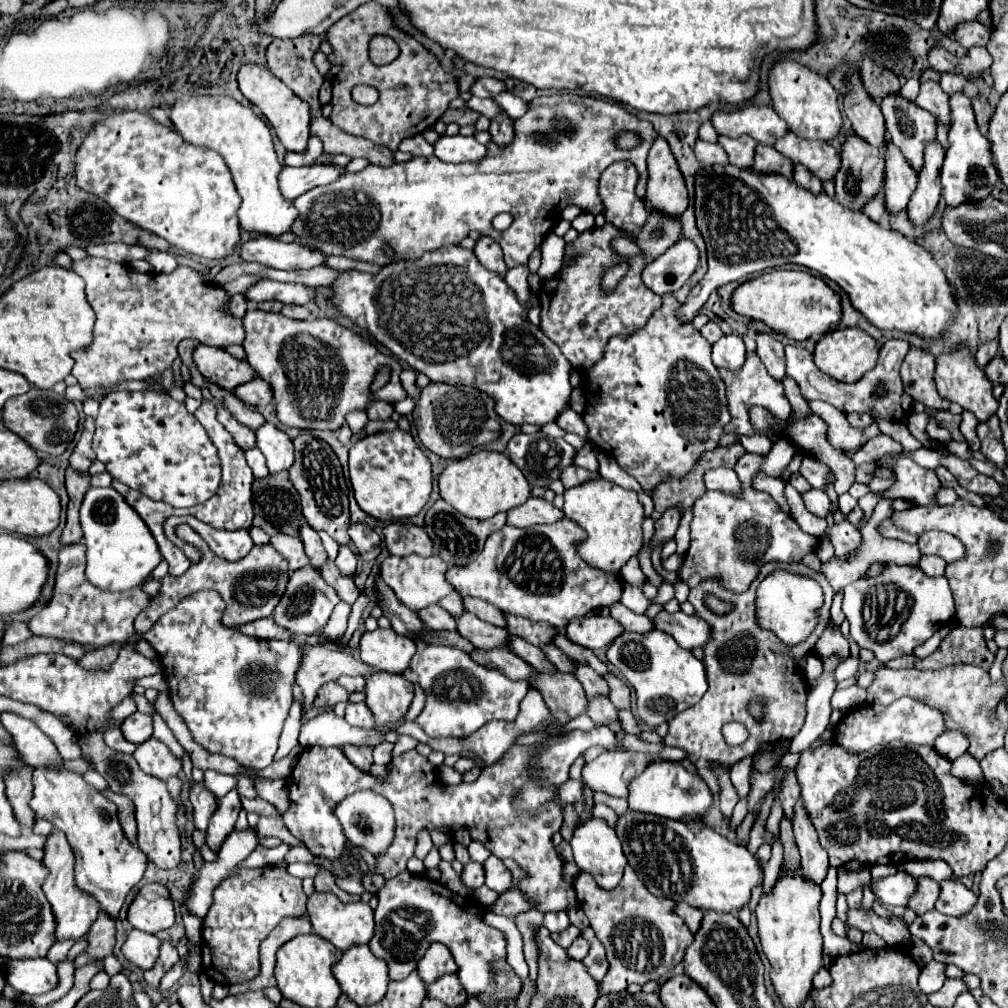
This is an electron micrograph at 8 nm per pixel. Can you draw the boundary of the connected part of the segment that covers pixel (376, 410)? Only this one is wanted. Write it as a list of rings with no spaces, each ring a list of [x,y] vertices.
[[[372,400],[368,404],[368,410],[366,410],[366,414],[368,414],[370,420],[388,420],[392,412],[394,412],[392,404],[388,404],[384,400]]]

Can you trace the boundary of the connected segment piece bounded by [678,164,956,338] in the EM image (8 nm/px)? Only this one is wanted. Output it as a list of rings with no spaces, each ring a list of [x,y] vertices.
[[[732,164],[704,166],[696,172],[694,180],[694,210],[696,226],[706,242],[708,274],[696,288],[692,288],[688,300],[680,306],[678,314],[682,320],[694,320],[696,312],[706,304],[708,296],[716,288],[788,262],[832,278],[850,296],[852,306],[880,330],[900,330],[922,338],[940,338],[948,322],[956,316],[954,292],[944,276],[944,270],[934,264],[932,256],[922,246],[896,230],[882,228],[864,212],[844,208],[824,192],[812,194],[800,188],[786,176],[762,174],[758,170],[754,172],[754,168],[736,168]]]

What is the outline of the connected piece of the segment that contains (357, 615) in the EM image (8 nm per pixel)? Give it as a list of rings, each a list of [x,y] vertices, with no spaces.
[[[360,594],[359,598],[353,604],[350,618],[348,620],[347,629],[341,640],[342,648],[344,650],[348,648],[348,643],[349,643],[354,631],[358,628],[358,626],[360,624],[362,612],[365,609],[365,607],[368,605],[369,602],[370,602],[370,599],[368,598],[367,595]]]

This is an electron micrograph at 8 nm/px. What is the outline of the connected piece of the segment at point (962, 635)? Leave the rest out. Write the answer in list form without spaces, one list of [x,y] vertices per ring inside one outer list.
[[[964,626],[954,628],[942,640],[942,644],[938,646],[938,650],[934,654],[930,654],[922,660],[916,660],[914,666],[920,670],[939,670],[954,662],[976,664],[989,671],[994,662],[994,654],[986,648],[982,628],[964,628]]]

